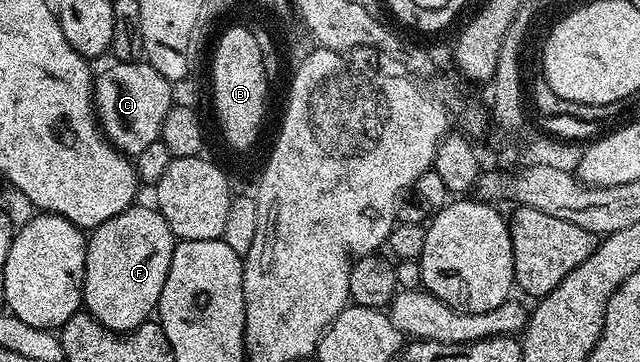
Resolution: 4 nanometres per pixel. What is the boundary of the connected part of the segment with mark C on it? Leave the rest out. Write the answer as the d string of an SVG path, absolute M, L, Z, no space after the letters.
M145 61L137 63L115 62L94 81L94 106L103 135L110 140L111 147L127 157L136 157L148 149L148 145L159 142L164 117L168 117L175 102L170 92L171 80L156 73L156 69Z

